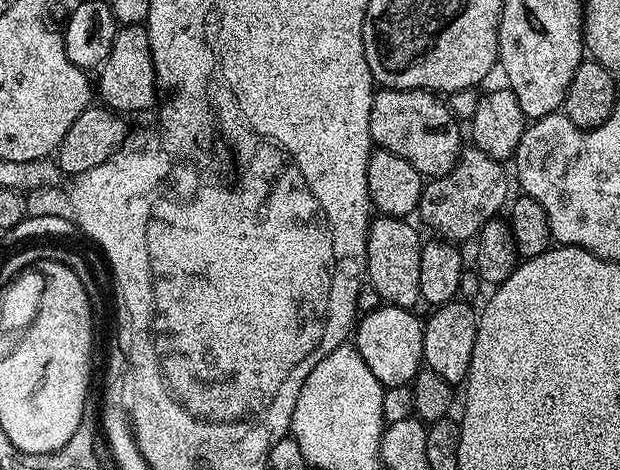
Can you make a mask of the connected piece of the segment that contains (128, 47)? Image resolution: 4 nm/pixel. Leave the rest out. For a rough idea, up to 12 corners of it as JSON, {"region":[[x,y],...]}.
{"region":[[143,25],[120,26],[99,67],[98,98],[129,116],[156,98]]}

